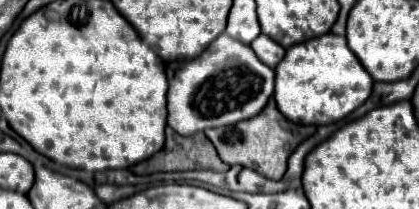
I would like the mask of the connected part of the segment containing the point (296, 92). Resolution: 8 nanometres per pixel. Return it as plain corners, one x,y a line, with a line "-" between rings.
331,32
289,48
275,72
277,106
281,114
295,124
333,124
359,108
373,88
373,78
347,48
345,36

